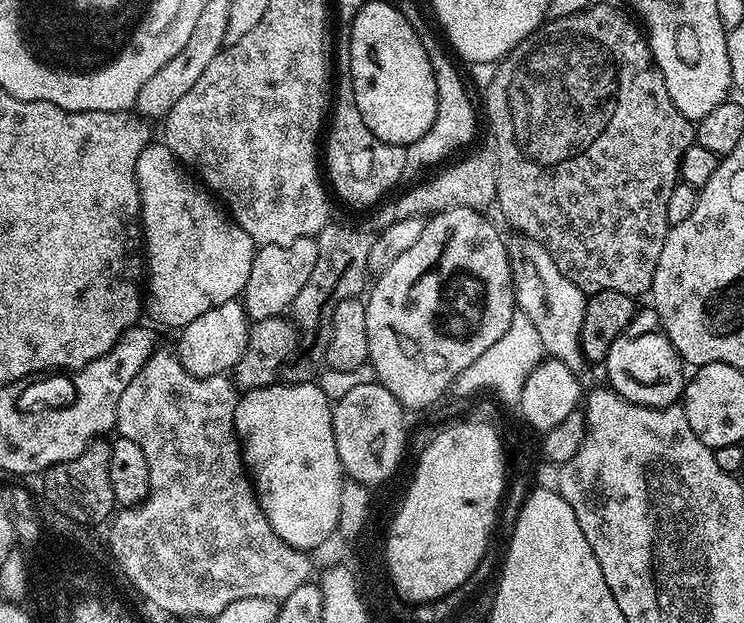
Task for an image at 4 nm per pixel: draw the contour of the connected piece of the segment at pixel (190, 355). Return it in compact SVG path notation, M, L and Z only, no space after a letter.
M239 299L222 302L222 306L214 306L206 310L194 322L179 329L180 341L174 345L174 351L180 357L182 366L195 376L222 376L235 369L238 358L242 358L242 350L246 350L250 321L243 303Z

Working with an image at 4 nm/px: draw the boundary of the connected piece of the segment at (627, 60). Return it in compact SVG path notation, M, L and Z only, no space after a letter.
M598 2L592 8L569 16L555 17L531 36L527 36L515 50L497 63L497 73L483 96L484 108L488 111L488 124L496 139L495 159L500 163L495 207L500 207L501 214L516 227L517 233L539 242L550 254L550 258L554 258L554 266L558 266L558 270L562 270L562 274L566 274L566 278L570 278L570 282L578 285L584 293L618 290L618 294L640 298L643 292L645 295L652 291L654 270L658 266L658 257L662 254L662 246L670 227L666 218L666 205L670 202L674 186L680 180L682 154L686 154L688 147L696 143L696 130L693 121L685 118L678 106L670 102L670 94L666 94L666 82L652 58L647 35L638 27L637 21L632 20L627 20L614 5L604 2Z

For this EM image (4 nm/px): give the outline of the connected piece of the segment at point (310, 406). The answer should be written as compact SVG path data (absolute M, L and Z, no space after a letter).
M277 382L264 388L250 388L236 401L234 422L242 430L242 455L254 481L256 497L270 526L274 526L274 534L295 548L313 550L326 543L338 529L338 506L346 473L340 466L338 446L334 446L333 407L333 401L326 398L316 382Z

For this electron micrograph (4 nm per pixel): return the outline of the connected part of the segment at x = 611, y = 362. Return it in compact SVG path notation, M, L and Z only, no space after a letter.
M651 306L641 307L630 326L626 326L626 330L614 338L603 367L608 368L607 383L612 391L631 404L666 408L675 405L683 397L686 365L664 333L656 309Z

